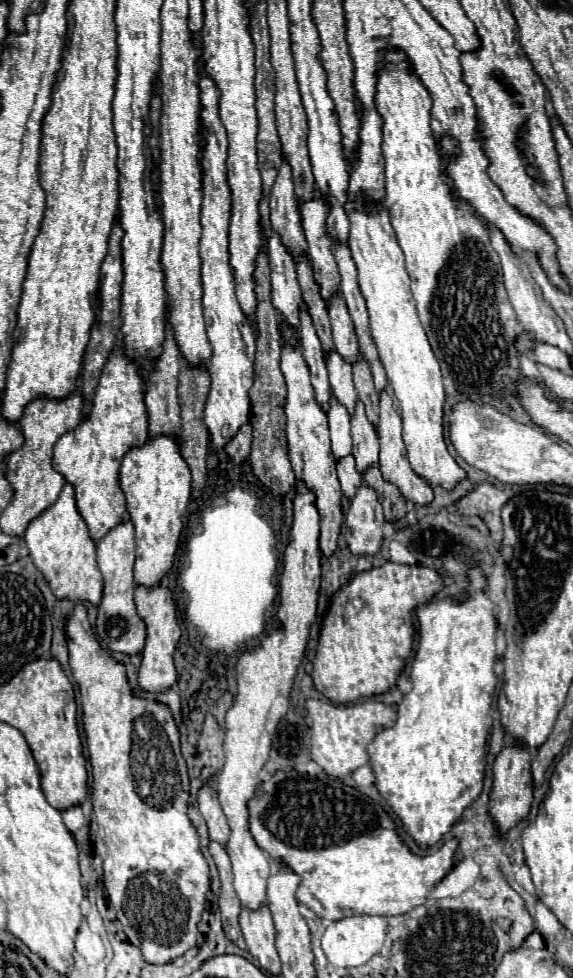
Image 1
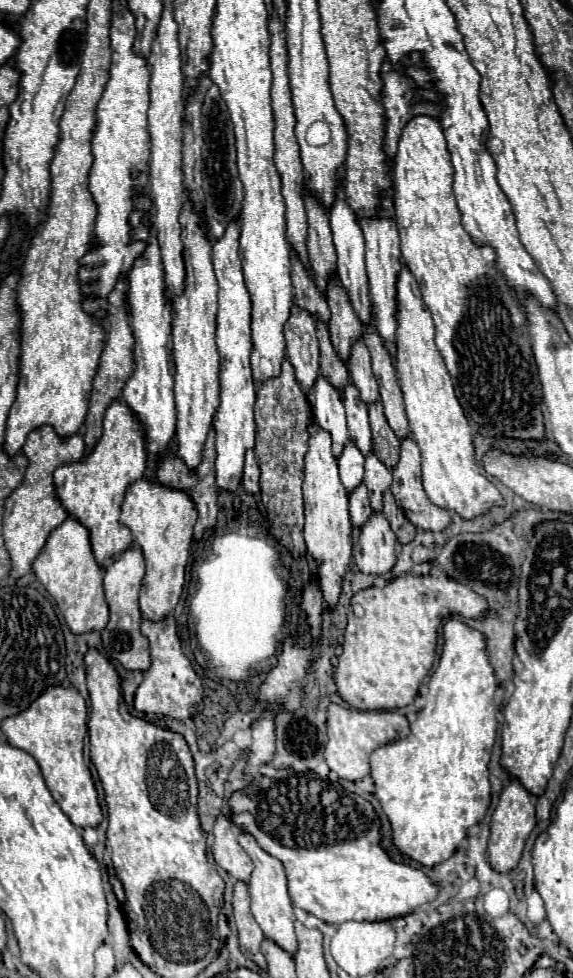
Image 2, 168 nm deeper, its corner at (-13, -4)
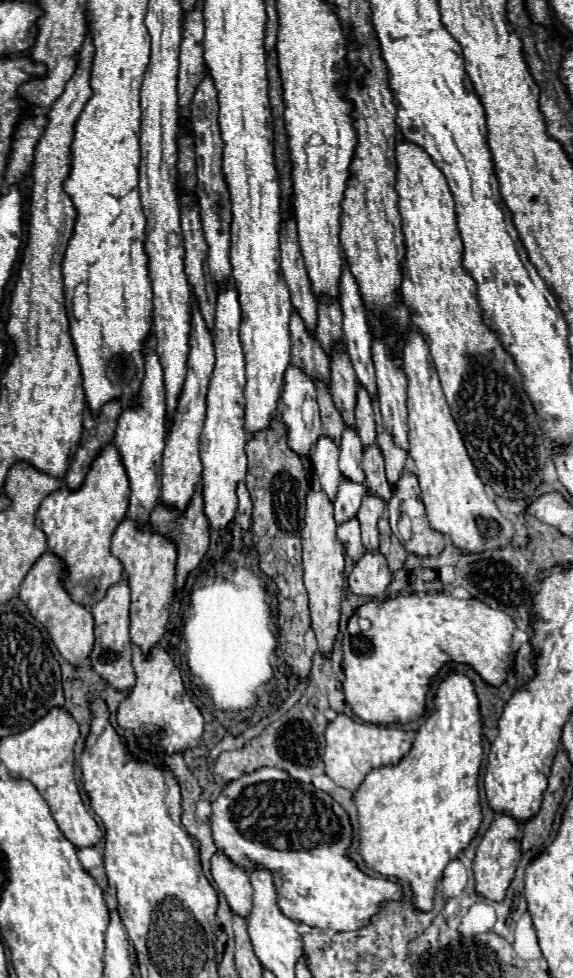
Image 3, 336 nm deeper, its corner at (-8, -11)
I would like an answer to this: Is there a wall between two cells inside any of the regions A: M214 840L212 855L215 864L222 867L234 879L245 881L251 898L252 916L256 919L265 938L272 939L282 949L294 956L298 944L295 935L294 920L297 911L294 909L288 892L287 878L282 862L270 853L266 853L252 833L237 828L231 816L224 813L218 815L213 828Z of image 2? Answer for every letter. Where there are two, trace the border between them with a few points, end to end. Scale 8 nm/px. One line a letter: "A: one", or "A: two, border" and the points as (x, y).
A: two, border (238, 829), (236, 831), (237, 842), (253, 865), (247, 881)

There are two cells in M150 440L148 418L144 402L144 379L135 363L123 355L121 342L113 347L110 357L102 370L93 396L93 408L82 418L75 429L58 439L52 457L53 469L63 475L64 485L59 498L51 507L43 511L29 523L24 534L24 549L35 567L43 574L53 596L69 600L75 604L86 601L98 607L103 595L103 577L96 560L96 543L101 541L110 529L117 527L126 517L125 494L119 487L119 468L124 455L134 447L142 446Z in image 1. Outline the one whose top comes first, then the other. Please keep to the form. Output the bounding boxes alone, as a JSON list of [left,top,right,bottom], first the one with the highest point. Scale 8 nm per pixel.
[[52,342,150,541],[24,484,103,607]]

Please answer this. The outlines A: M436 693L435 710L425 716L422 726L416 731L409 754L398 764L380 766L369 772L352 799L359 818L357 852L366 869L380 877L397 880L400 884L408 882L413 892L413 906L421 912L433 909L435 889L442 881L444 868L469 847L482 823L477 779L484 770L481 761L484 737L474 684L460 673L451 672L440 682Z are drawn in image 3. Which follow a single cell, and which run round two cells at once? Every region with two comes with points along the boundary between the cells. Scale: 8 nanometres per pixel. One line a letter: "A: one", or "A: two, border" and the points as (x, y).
A: one

